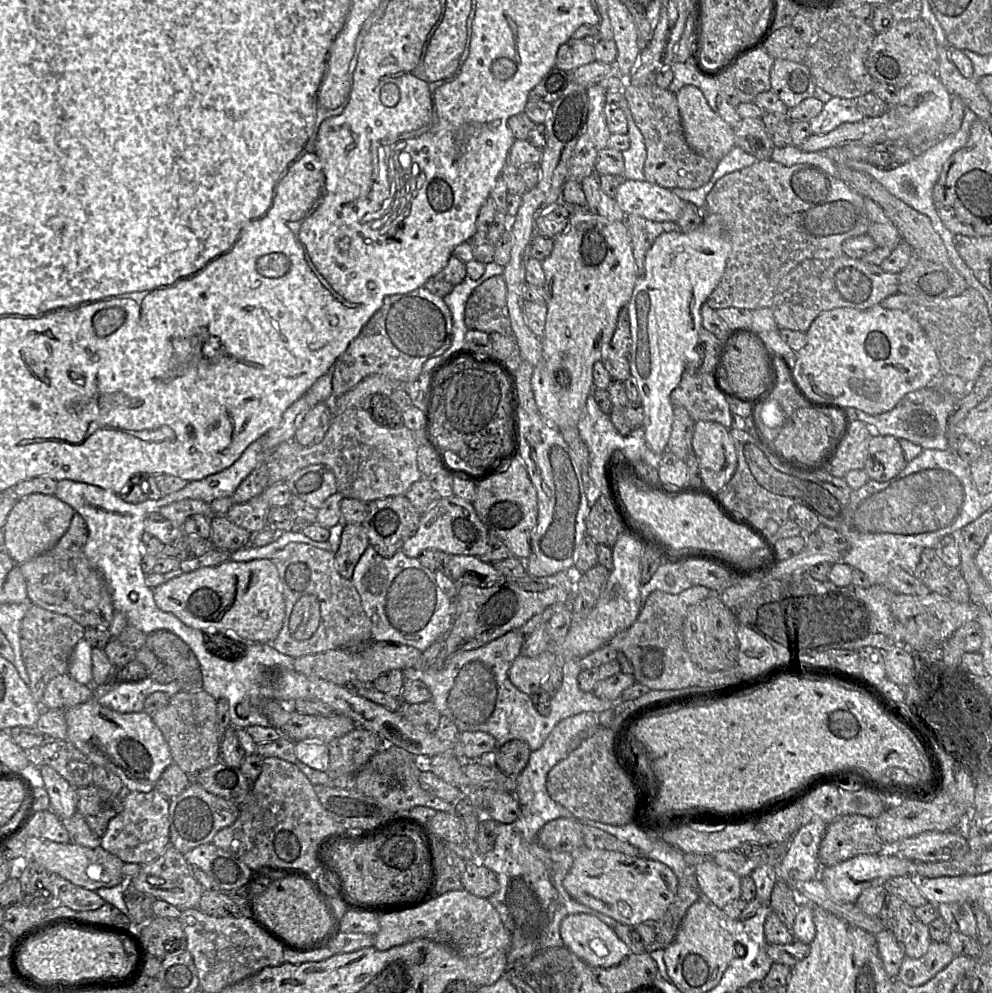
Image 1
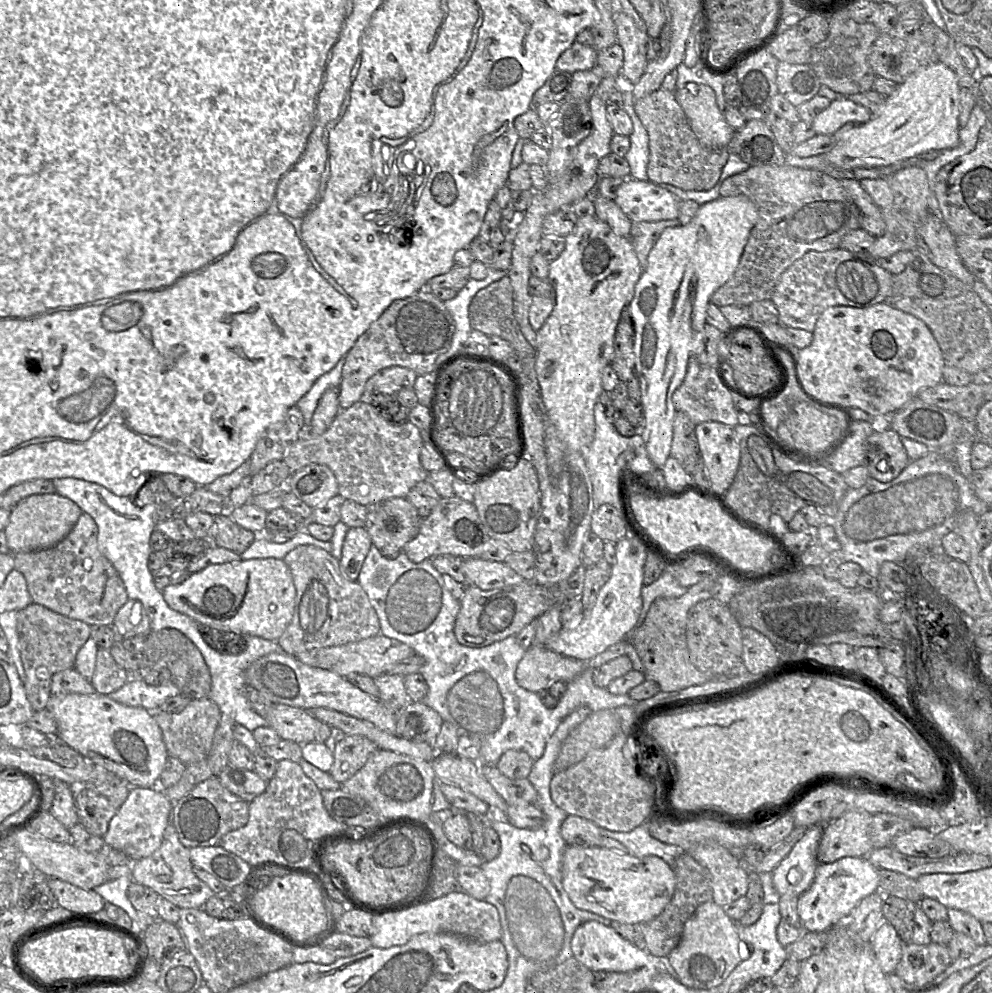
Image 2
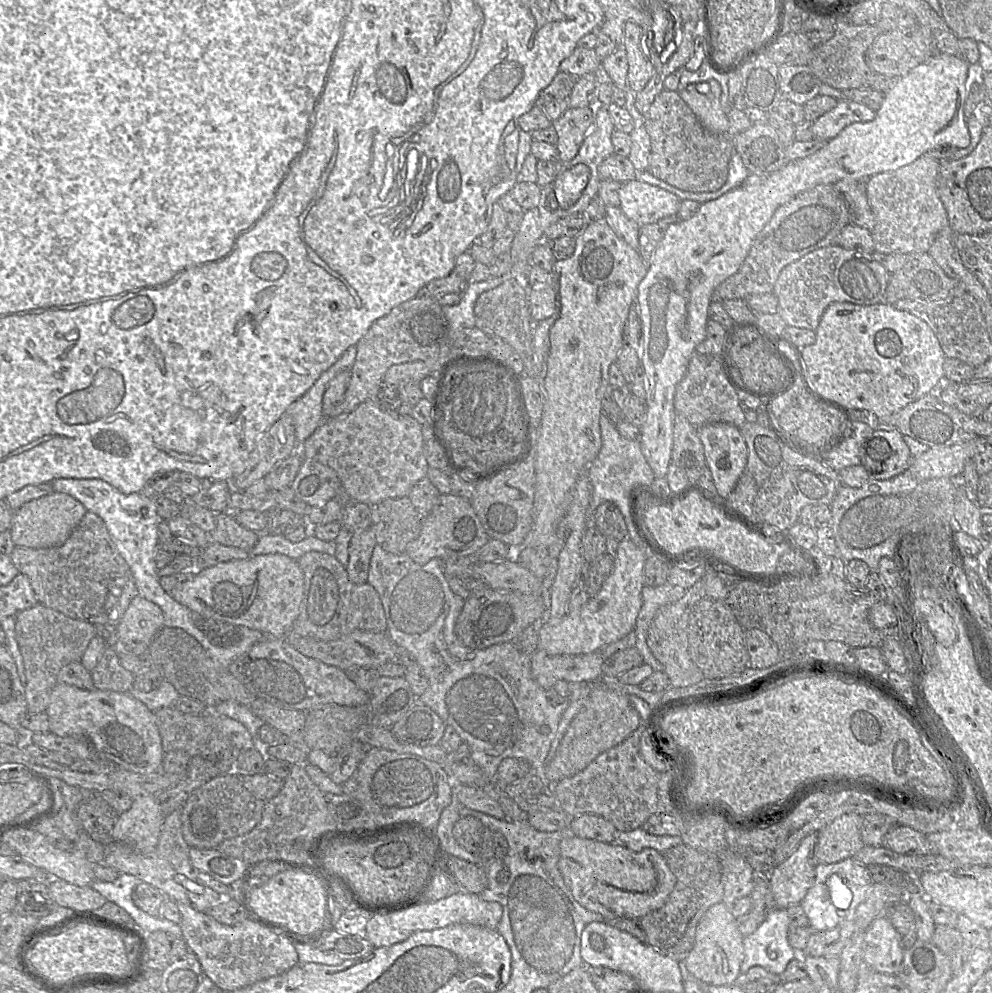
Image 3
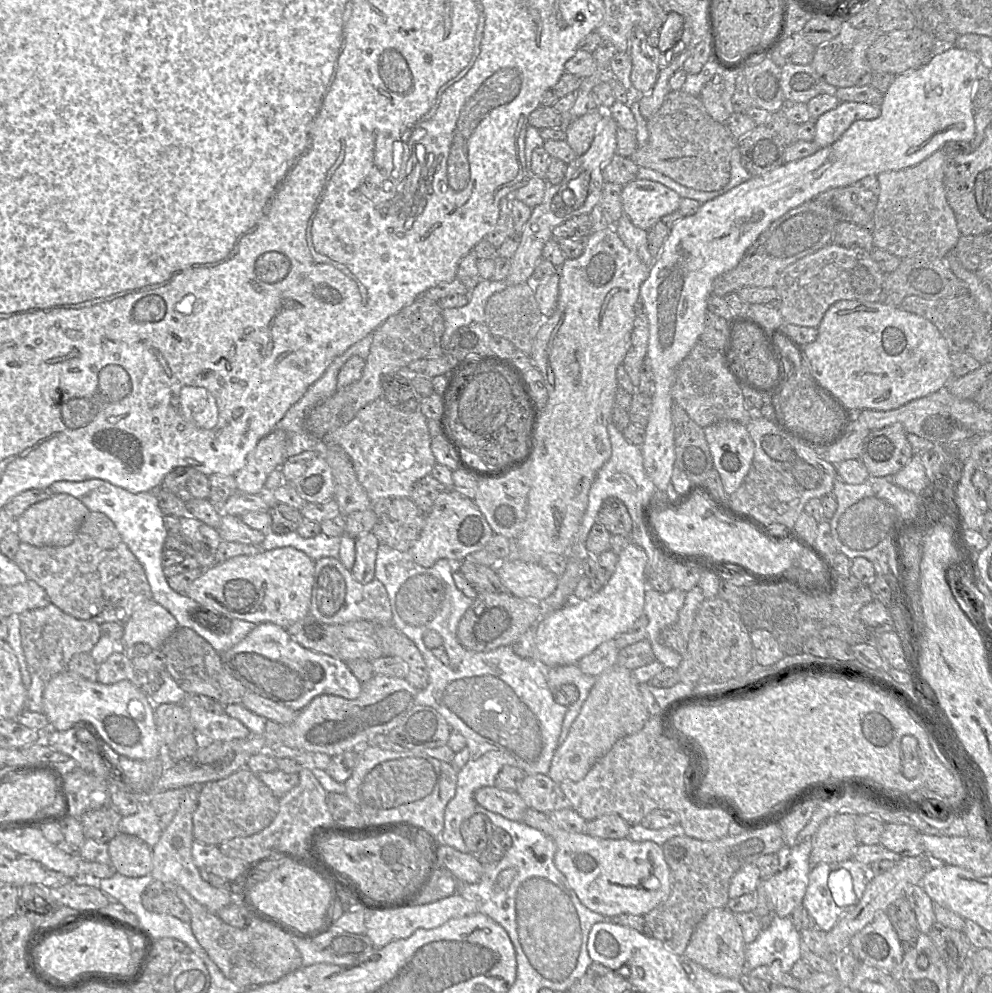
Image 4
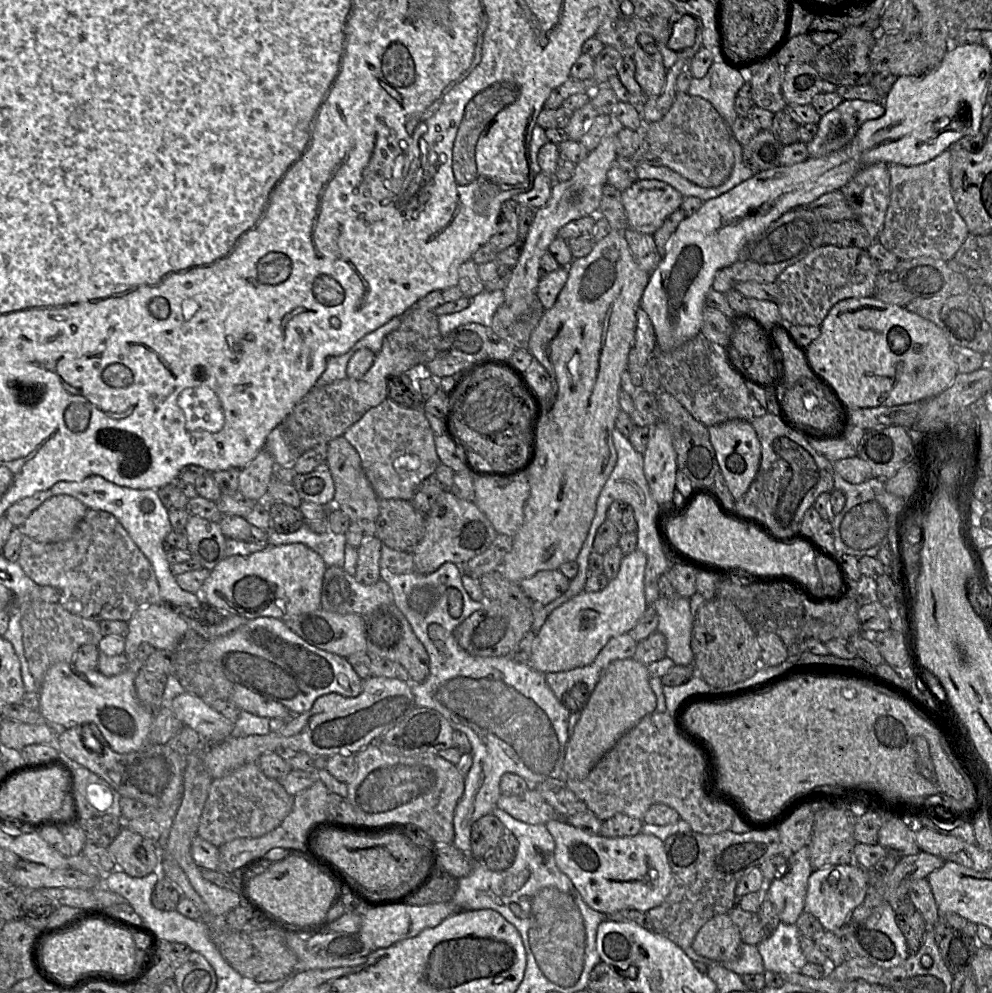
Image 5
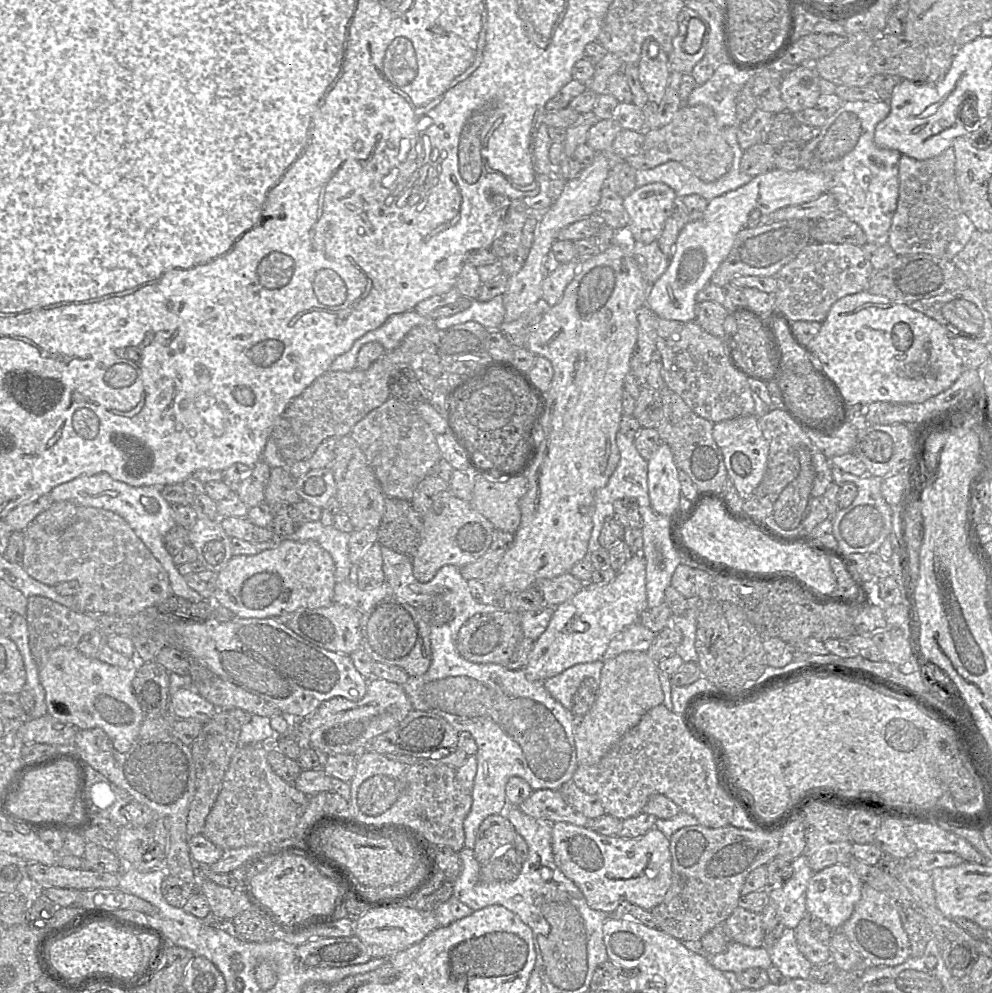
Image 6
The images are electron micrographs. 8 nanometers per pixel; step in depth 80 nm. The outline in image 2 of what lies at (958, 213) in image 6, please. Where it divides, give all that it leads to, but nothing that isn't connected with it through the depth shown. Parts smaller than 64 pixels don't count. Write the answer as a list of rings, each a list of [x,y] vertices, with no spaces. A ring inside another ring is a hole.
[[[910,166],[887,177],[861,180],[860,184],[881,210],[886,224],[884,235],[875,238],[870,257],[878,260],[890,257],[899,251],[915,250],[916,228],[931,214],[928,209],[928,199],[932,194],[932,188],[928,183],[925,171],[918,166]]]

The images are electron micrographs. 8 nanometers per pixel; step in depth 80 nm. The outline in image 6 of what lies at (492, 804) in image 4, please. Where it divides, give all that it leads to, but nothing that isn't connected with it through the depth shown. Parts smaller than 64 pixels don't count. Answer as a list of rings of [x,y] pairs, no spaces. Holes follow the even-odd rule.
[[[535,790],[518,808],[528,816],[589,828],[590,819],[571,807],[555,790]]]

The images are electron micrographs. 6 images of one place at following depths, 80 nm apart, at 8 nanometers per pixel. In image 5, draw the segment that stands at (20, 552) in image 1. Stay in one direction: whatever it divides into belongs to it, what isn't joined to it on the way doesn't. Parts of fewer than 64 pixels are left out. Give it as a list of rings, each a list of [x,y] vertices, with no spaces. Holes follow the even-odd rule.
[[[56,495],[35,509],[20,528],[23,535],[43,543],[69,539],[88,508],[70,495]]]

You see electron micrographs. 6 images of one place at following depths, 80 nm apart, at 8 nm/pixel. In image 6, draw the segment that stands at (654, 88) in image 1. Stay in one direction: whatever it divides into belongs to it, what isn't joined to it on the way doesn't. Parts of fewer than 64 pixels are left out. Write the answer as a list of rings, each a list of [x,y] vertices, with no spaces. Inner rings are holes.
[[[683,103],[669,124],[645,130],[644,137],[640,152],[625,159],[635,170],[652,169],[668,161],[676,161],[703,182],[710,183],[724,176],[732,166],[733,151],[723,138],[723,128],[719,126],[713,110],[706,105]]]

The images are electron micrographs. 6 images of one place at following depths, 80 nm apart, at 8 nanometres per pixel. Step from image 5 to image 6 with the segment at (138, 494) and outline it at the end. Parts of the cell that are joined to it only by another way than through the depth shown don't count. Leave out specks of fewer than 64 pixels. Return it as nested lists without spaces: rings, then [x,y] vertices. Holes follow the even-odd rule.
[[[99,473],[79,476],[60,484],[51,490],[51,494],[54,502],[70,501],[77,506],[101,508],[121,516],[167,571],[173,595],[200,602],[203,600],[202,596],[187,585],[184,576],[177,570],[178,566],[173,562],[173,556],[165,548],[164,537],[176,523],[172,505],[163,498],[160,489],[161,487],[155,486],[131,486],[106,473]]]

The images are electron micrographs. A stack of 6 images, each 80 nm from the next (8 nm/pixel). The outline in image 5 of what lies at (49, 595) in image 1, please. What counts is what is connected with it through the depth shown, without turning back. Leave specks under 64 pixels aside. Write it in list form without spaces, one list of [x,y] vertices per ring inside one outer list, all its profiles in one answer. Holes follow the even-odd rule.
[[[88,509],[72,536],[64,541],[43,543],[23,535],[17,563],[38,586],[52,586],[60,591],[59,604],[72,614],[94,621],[128,621],[140,608],[161,602],[159,585],[150,561],[133,542],[125,528],[112,514]]]

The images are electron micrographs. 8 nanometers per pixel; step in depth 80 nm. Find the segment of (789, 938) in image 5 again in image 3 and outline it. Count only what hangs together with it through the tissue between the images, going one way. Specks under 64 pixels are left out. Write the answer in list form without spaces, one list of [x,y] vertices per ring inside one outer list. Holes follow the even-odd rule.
[[[773,909],[754,933],[743,938],[744,959],[740,973],[761,966],[780,975],[799,954],[788,942],[789,926],[786,909]]]

